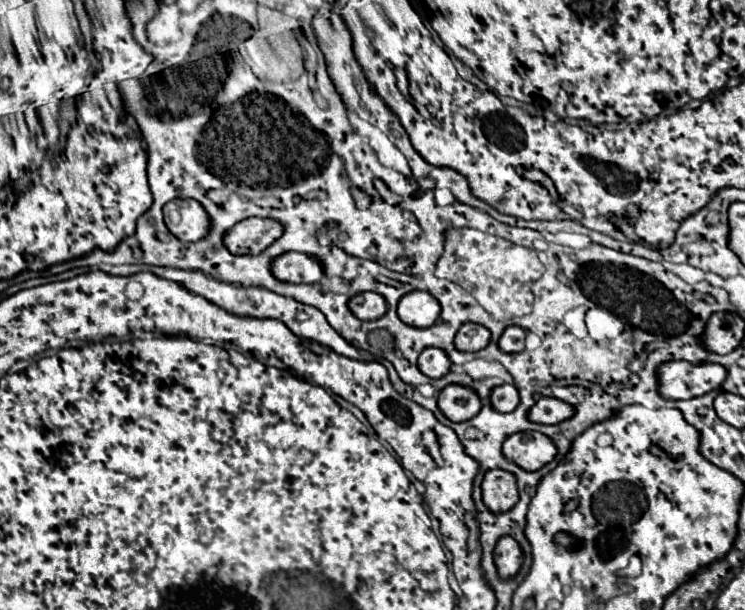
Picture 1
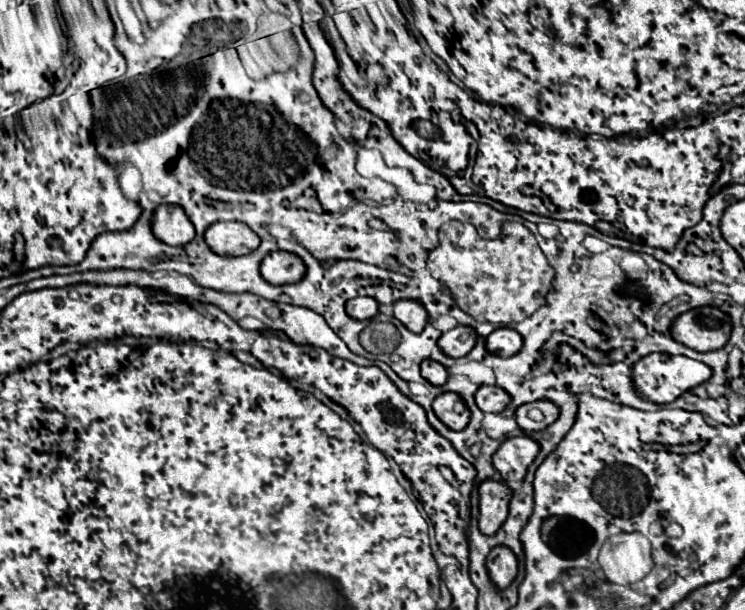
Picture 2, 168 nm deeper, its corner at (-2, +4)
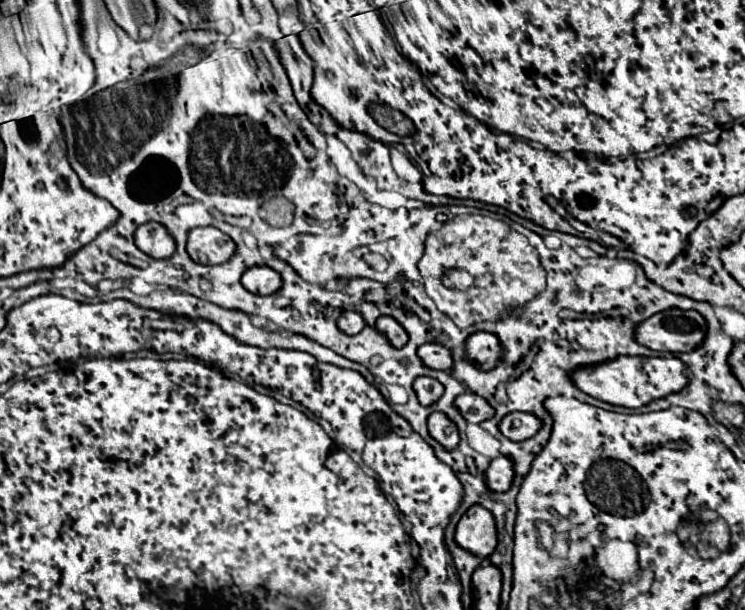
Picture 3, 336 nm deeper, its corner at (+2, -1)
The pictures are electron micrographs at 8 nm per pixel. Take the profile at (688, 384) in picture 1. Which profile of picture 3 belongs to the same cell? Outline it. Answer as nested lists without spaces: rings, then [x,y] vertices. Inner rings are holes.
[[[618,356],[612,362],[604,362],[594,368],[584,368],[576,370],[572,374],[576,386],[604,402],[610,402],[614,406],[624,406],[624,408],[642,408],[650,404],[652,400],[666,398],[670,394],[680,392],[688,382],[688,366],[672,356],[672,358],[642,358],[642,356]]]

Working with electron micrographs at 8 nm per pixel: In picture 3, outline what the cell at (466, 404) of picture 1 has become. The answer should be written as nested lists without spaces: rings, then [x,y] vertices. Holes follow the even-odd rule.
[[[432,412],[428,416],[428,430],[430,430],[430,436],[436,438],[446,450],[454,450],[460,442],[456,424],[442,412]]]

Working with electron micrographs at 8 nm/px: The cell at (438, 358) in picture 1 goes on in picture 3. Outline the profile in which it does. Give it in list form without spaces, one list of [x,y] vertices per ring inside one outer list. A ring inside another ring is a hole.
[[[418,376],[414,380],[414,390],[418,394],[418,400],[424,404],[424,406],[430,406],[432,402],[436,402],[442,392],[444,392],[444,386],[436,380],[436,378],[430,378],[430,376]]]

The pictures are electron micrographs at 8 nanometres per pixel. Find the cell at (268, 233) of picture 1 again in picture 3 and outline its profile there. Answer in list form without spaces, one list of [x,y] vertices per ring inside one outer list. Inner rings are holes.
[[[214,226],[196,228],[188,234],[188,254],[200,264],[222,264],[236,254],[234,240]]]

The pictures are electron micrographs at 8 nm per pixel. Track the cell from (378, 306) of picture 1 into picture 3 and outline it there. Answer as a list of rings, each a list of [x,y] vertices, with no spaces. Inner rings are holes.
[[[346,310],[346,312],[342,312],[340,318],[338,318],[338,328],[340,328],[342,332],[350,334],[350,336],[352,336],[352,334],[358,334],[364,326],[366,326],[366,322],[364,322],[362,314],[356,312],[356,310]]]

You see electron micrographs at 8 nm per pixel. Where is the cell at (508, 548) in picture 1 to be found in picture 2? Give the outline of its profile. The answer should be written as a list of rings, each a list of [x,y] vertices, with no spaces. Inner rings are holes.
[[[494,547],[486,557],[486,569],[496,589],[506,589],[518,573],[518,561],[508,547]]]

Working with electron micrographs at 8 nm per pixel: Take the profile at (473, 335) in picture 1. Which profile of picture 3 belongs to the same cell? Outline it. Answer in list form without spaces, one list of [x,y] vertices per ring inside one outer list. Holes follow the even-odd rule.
[[[424,344],[420,346],[418,354],[426,366],[436,368],[436,370],[450,370],[454,364],[452,350],[442,344]]]

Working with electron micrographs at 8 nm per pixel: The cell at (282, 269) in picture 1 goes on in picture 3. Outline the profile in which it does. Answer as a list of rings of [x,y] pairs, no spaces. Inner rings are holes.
[[[252,266],[244,272],[242,284],[244,284],[244,288],[248,288],[254,294],[268,296],[268,294],[274,294],[276,290],[280,290],[282,278],[276,270],[268,268],[268,266]]]

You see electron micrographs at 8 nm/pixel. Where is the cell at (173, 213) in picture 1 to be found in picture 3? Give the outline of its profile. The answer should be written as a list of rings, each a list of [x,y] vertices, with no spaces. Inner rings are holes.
[[[146,222],[134,234],[136,246],[152,258],[170,258],[176,250],[174,236],[160,222]]]

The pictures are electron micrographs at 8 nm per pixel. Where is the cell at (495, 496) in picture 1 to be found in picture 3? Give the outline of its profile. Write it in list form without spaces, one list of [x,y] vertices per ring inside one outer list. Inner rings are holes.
[[[480,504],[472,506],[458,522],[454,538],[464,550],[488,558],[498,544],[496,522],[492,518],[492,512]]]

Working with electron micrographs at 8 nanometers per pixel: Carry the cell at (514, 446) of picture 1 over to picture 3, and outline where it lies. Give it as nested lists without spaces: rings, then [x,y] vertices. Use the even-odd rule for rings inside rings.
[[[498,456],[486,470],[488,488],[494,492],[506,492],[514,480],[514,462],[508,456]]]

